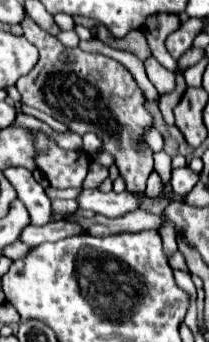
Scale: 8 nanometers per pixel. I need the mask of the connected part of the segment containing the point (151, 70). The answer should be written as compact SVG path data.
M149 56L145 60L145 70L147 70L147 76L149 76L149 80L153 82L153 86L157 88L159 94L165 94L165 90L175 86L175 74L169 72L167 68L163 68L153 56Z

